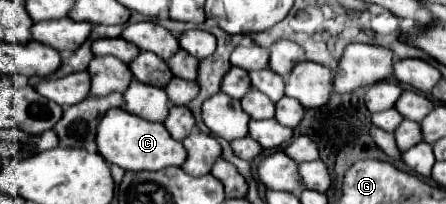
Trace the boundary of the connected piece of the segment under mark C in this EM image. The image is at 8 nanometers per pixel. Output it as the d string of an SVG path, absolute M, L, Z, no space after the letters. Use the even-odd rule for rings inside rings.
M110 109L106 117L102 117L96 143L100 155L124 171L160 171L166 167L182 167L182 161L186 161L184 145L174 141L162 123L144 121L124 109Z

